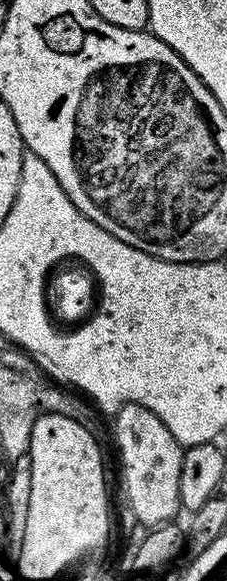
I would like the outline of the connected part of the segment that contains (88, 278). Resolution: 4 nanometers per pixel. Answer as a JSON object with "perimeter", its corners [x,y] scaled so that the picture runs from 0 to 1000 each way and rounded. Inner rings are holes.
{"perimeter":[[[352,435],[229,442],[194,456],[194,470],[176,470],[176,532],[194,532],[194,552],[211,552],[211,566],[247,580],[317,580],[317,573],[388,566],[441,546],[441,532],[458,532],[458,477],[441,477],[441,463],[388,442],[352,442]]]}

